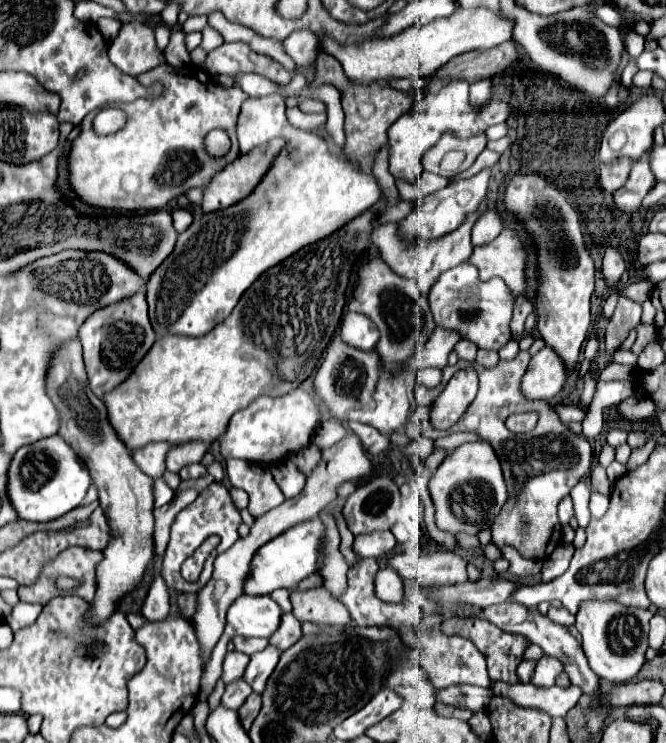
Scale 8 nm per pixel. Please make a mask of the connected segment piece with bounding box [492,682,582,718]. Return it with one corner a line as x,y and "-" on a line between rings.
496,682
492,692
496,696
504,696
512,702
518,702
518,706
524,708
542,708
546,714
552,718
564,718
566,712
578,702
580,698
580,688
570,686
570,688
536,688
532,684
504,684

